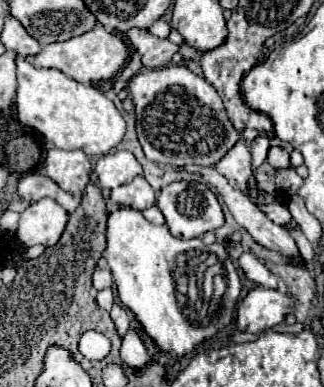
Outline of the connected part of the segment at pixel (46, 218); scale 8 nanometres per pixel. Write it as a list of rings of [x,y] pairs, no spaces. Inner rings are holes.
[[[40,199],[20,213],[16,237],[24,247],[52,247],[58,243],[66,223],[68,213],[54,199]]]

